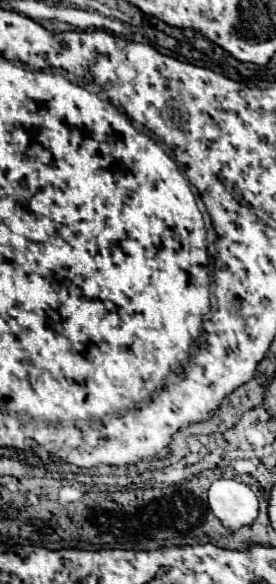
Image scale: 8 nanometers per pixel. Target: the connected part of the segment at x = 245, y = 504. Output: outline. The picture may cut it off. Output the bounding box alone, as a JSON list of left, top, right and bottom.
[208,480,258,532]

